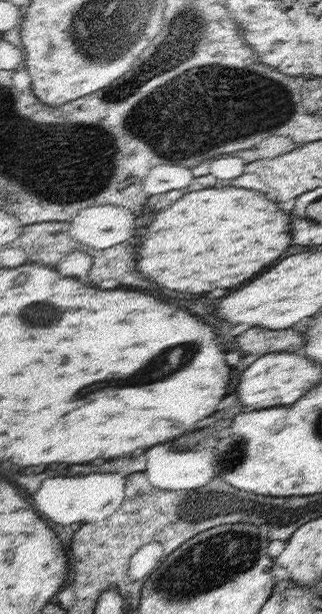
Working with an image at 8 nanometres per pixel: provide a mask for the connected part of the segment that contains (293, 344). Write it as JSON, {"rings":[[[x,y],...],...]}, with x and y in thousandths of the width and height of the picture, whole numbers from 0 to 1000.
{"rings":[[[773,536],[736,549],[736,562],[780,578],[823,578],[854,572],[922,572],[947,562],[941,546],[916,536],[835,539],[835,536]]]}

